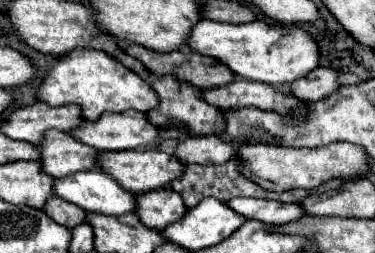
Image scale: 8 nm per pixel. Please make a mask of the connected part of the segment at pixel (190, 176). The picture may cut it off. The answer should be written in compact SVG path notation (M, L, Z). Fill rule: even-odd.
M238 157L230 159L224 165L188 165L184 175L180 179L172 181L172 189L182 195L186 207L190 207L190 209L196 207L196 203L200 203L200 199L206 199L206 197L216 197L222 201L228 201L232 197L258 197L258 199L276 199L278 201L278 193L268 193L258 183L252 183L248 177L240 175Z

